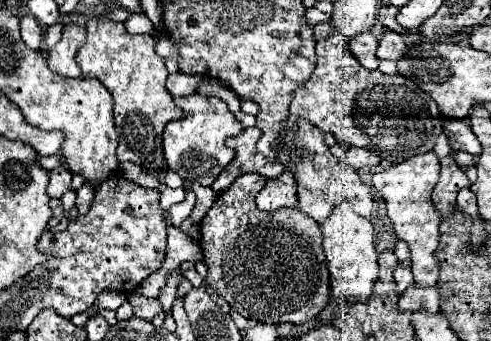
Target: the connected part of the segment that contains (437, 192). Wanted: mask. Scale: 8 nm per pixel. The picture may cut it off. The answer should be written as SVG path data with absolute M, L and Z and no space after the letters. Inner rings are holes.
M449 153L441 159L441 175L433 189L433 203L437 205L437 211L441 217L447 217L451 209L455 207L457 193L469 185L469 179L461 171L461 167L455 163L455 153Z

